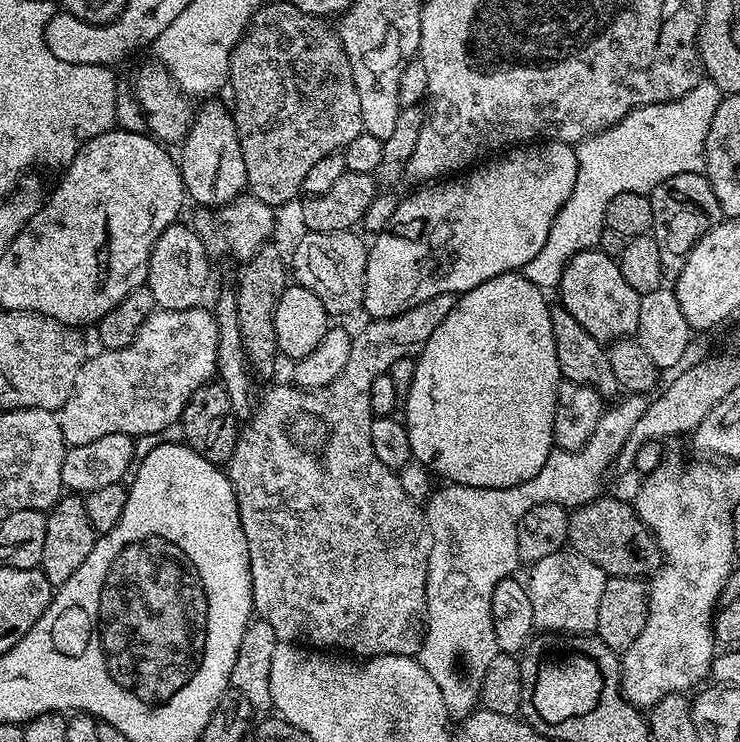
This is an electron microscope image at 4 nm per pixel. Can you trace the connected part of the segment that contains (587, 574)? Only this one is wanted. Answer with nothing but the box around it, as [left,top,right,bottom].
[526,550,608,634]

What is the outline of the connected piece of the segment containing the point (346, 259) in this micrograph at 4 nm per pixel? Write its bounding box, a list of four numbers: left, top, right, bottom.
[290,231,369,314]

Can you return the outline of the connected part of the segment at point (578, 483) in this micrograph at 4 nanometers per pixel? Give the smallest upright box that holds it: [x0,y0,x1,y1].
[418,394,650,722]

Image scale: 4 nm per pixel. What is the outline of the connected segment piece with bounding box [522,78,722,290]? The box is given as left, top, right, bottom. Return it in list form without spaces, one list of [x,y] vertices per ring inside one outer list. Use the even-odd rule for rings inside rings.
[[[704,78],[682,98],[636,108],[605,132],[583,141],[576,148],[578,178],[574,190],[562,210],[558,210],[542,250],[526,262],[522,270],[524,276],[541,290],[559,289],[562,270],[566,270],[570,258],[597,247],[599,235],[606,226],[604,211],[610,198],[623,192],[651,193],[658,182],[666,182],[666,178],[674,178],[674,174],[703,173],[706,134],[721,99],[717,84]]]

